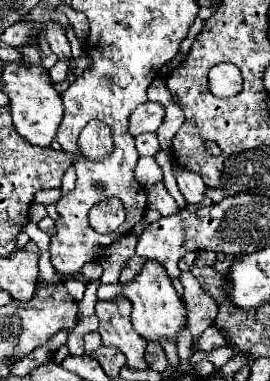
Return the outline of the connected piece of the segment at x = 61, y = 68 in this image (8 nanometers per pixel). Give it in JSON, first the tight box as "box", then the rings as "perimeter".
{"box":[48,60,69,82],"perimeter":[[[58,60],[58,62],[48,70],[50,78],[52,78],[54,82],[64,82],[68,76],[69,64],[69,60]]]}

